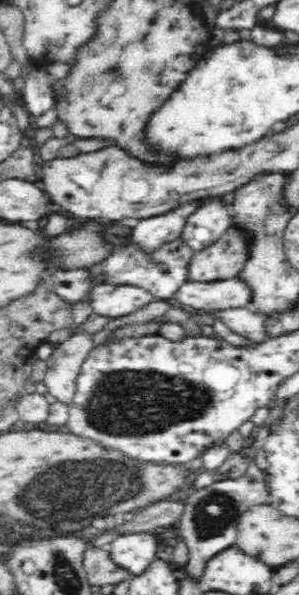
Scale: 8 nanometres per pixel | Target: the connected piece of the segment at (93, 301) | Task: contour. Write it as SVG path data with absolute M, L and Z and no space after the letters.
M97 282L86 294L92 314L117 318L143 308L155 300L154 296L144 288L130 284L115 285Z

